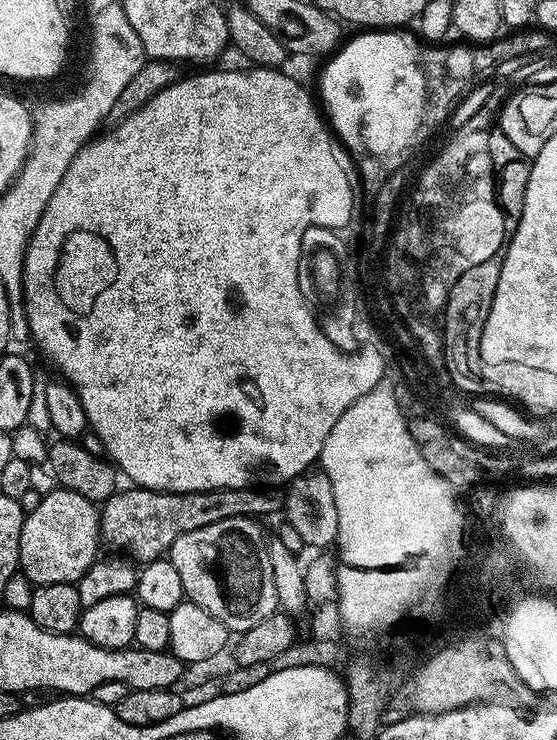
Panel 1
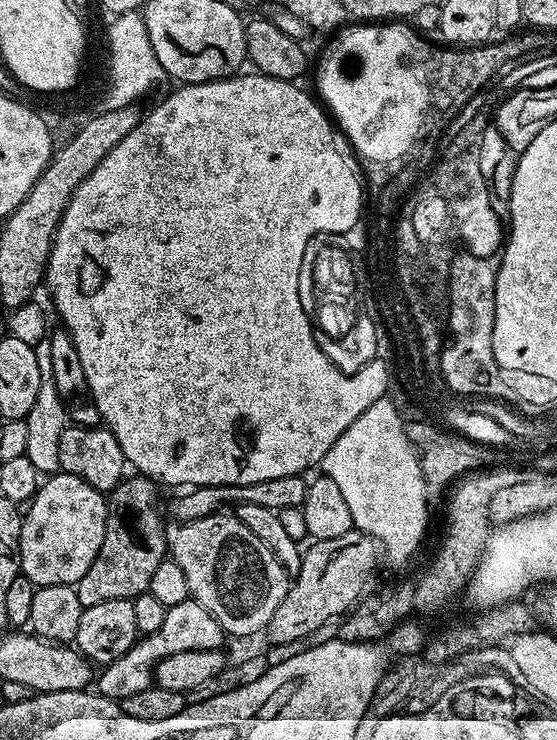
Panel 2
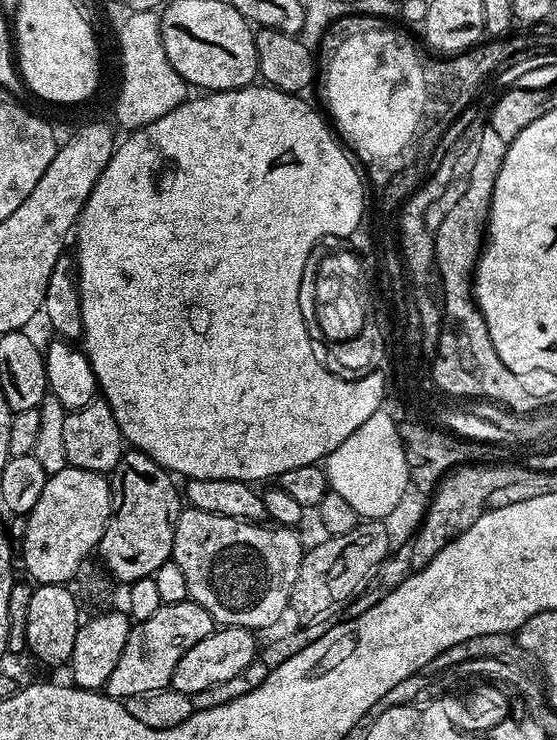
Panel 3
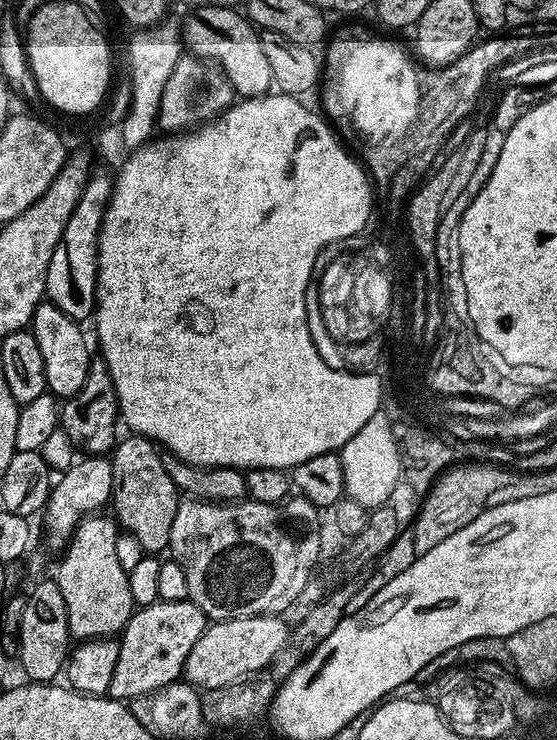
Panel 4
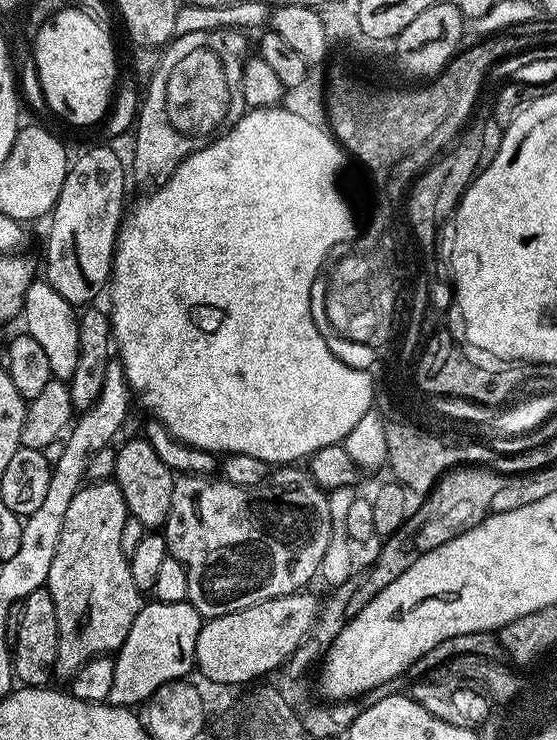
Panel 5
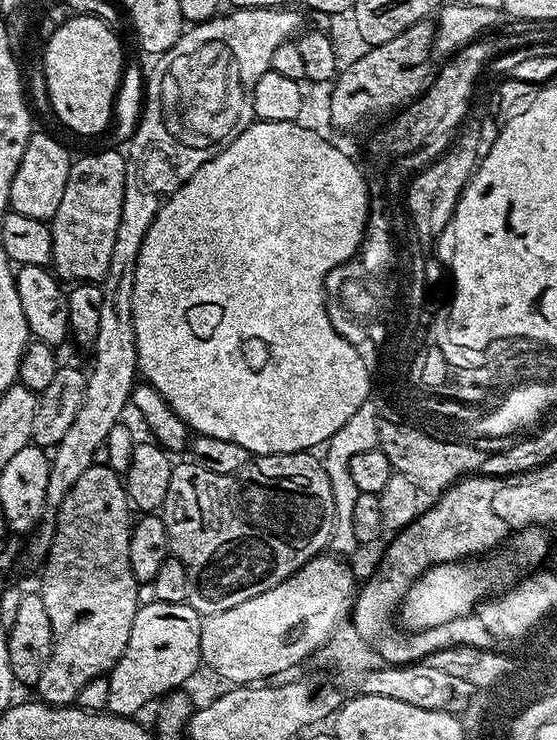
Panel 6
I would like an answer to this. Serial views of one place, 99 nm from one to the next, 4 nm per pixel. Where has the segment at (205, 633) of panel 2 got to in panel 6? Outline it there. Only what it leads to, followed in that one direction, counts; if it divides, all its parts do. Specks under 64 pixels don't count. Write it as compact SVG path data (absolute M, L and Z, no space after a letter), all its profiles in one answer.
M153 599L152 604L141 603L136 610L134 626L130 630L130 642L126 642L126 650L122 658L107 673L110 682L110 698L107 711L114 716L135 717L139 708L144 708L148 703L159 701L170 692L177 691L186 682L190 674L194 674L197 667L202 664L200 659L200 626L202 617L193 610L188 603L171 604Z

